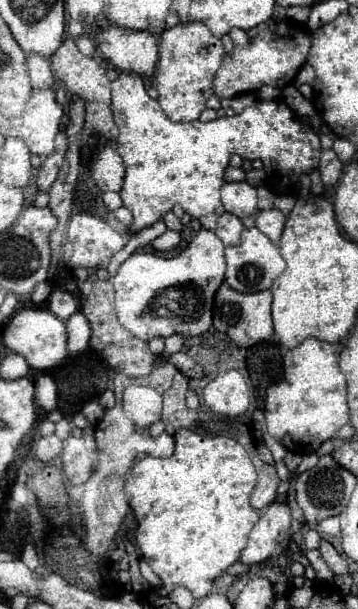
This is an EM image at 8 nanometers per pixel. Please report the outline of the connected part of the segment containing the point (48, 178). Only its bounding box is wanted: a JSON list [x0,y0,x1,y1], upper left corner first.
[36,135,66,191]

